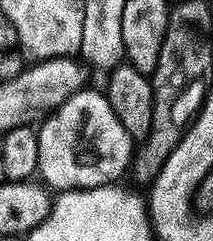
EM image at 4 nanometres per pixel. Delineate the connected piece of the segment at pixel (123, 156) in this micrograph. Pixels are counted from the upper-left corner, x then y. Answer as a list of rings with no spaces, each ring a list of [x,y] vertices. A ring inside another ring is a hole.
[[[104,91],[76,92],[40,121],[36,133],[37,172],[50,189],[70,192],[73,188],[98,188],[120,181],[120,176],[130,171],[135,142],[123,130],[123,122],[111,110]]]

